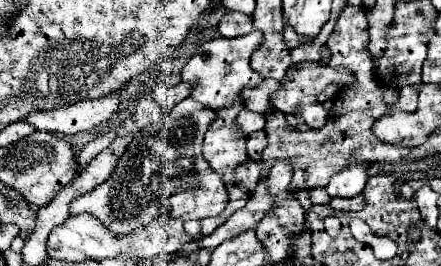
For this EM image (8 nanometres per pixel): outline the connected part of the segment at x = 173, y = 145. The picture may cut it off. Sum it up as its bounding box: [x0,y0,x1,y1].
[69,99,229,235]

